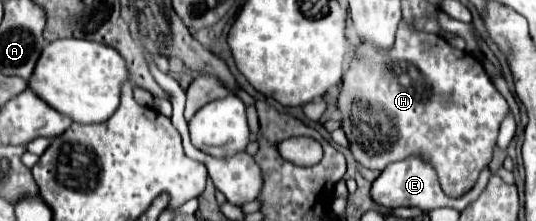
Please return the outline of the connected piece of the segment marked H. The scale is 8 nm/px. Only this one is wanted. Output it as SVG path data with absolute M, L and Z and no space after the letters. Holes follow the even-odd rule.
M405 22L399 26L391 54L379 54L363 44L359 46L355 60L351 60L343 76L343 92L339 94L337 106L343 114L343 130L351 142L351 152L361 166L381 172L391 162L417 156L435 168L443 192L455 198L471 190L479 172L491 164L501 122L509 114L505 98L473 56L453 48L437 34L419 34ZM383 114L389 122L387 132L383 132Z

